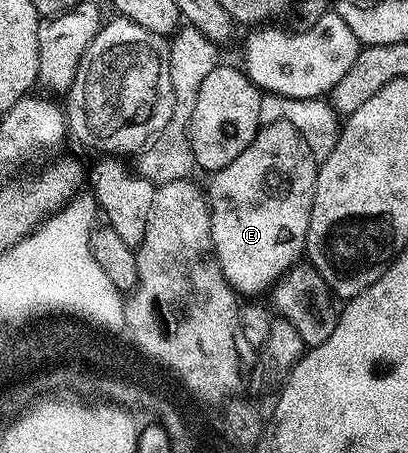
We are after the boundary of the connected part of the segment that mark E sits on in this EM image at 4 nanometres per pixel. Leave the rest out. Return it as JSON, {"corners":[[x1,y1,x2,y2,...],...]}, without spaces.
{"corners":[[276,120,258,131,251,146,247,146,235,162,212,173,210,180,213,181,207,184,207,195,213,251,234,292,244,294,272,289,273,283,305,256,305,239,315,198,318,167,319,161,311,154,311,146,307,146,299,130,287,122]]}

